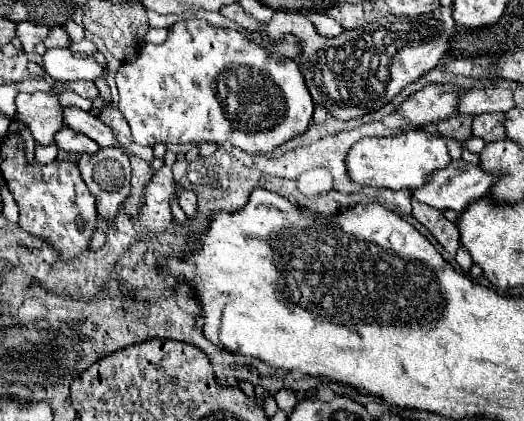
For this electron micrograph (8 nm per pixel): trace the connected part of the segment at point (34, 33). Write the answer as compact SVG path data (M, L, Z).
M16 24L18 26L18 38L22 40L22 46L28 54L32 54L36 50L36 44L38 42L44 42L44 38L48 36L50 28L46 26L38 26L38 24Z

